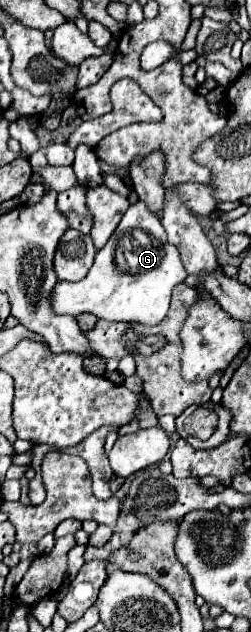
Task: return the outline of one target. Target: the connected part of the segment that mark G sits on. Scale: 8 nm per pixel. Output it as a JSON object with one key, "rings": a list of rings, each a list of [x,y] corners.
{"rings":[[[137,201],[127,209],[105,247],[97,251],[87,277],[77,283],[59,281],[53,287],[51,311],[55,315],[77,317],[81,313],[91,313],[105,321],[157,325],[169,311],[173,287],[183,283],[187,275],[179,251],[167,243],[159,217],[149,211],[143,201]]]}

